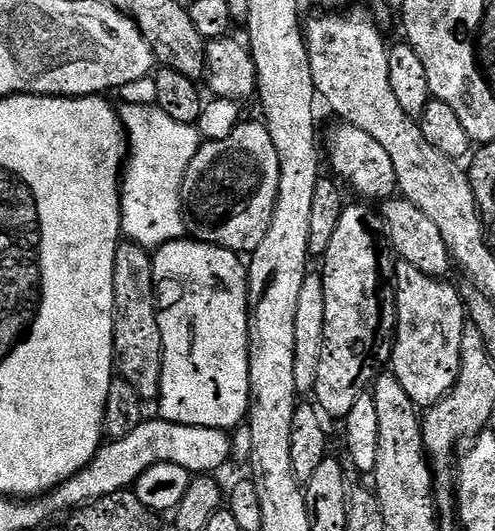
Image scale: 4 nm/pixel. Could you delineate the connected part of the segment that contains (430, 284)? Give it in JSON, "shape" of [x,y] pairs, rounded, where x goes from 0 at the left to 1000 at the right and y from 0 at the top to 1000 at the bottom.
{"shape":[[[804,493],[798,503],[798,574],[802,576],[802,616],[794,623],[794,672],[790,704],[806,710],[806,725],[844,770],[877,766],[895,748],[911,740],[927,710],[927,672],[935,657],[935,627],[943,614],[937,571],[921,539],[899,525],[867,522],[838,499]]]}

